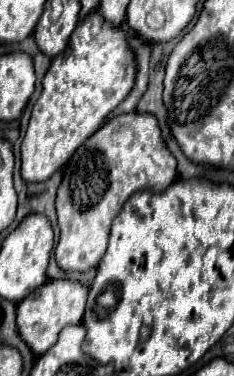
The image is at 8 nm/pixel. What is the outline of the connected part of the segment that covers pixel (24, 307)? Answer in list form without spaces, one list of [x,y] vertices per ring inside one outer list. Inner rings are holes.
[[[58,279],[58,281],[48,281],[46,285],[38,287],[38,291],[30,293],[26,299],[22,299],[18,303],[18,319],[16,319],[18,331],[36,355],[46,353],[56,343],[58,333],[64,327],[82,323],[84,305],[86,305],[86,291],[88,291],[88,287],[84,287],[80,281]]]

